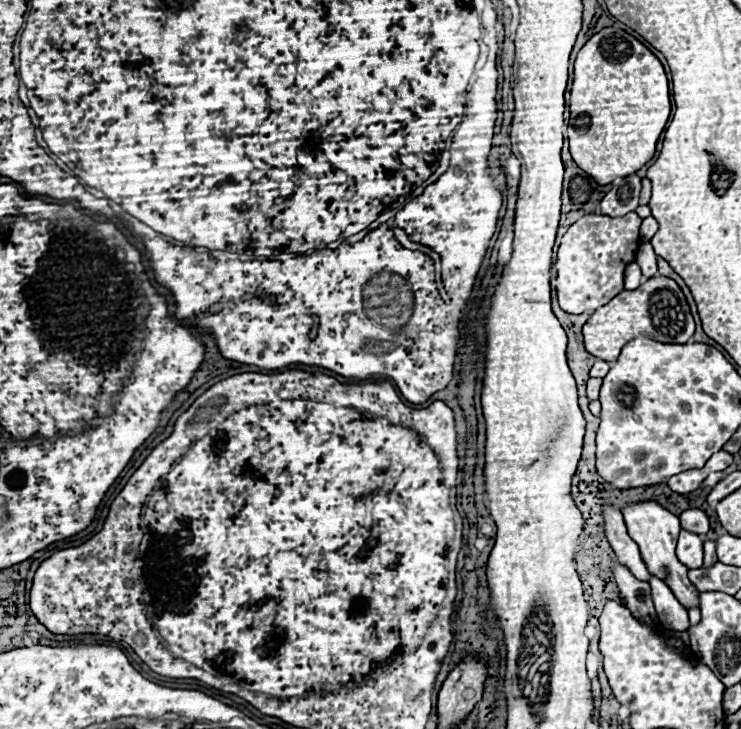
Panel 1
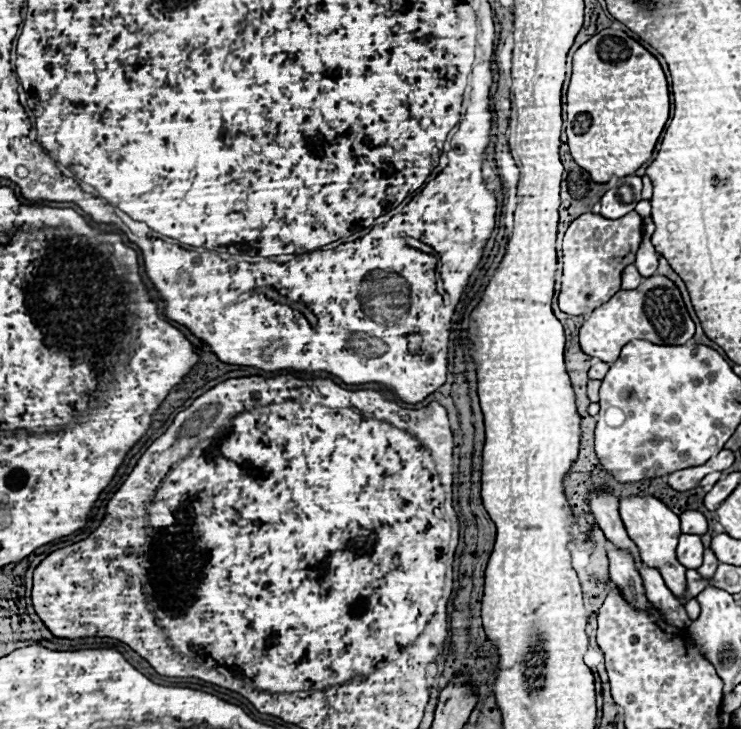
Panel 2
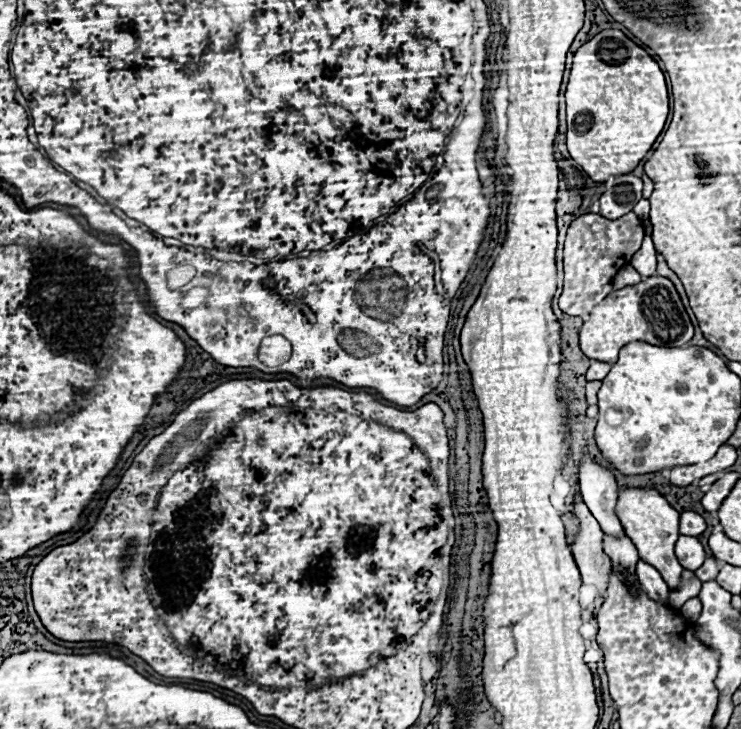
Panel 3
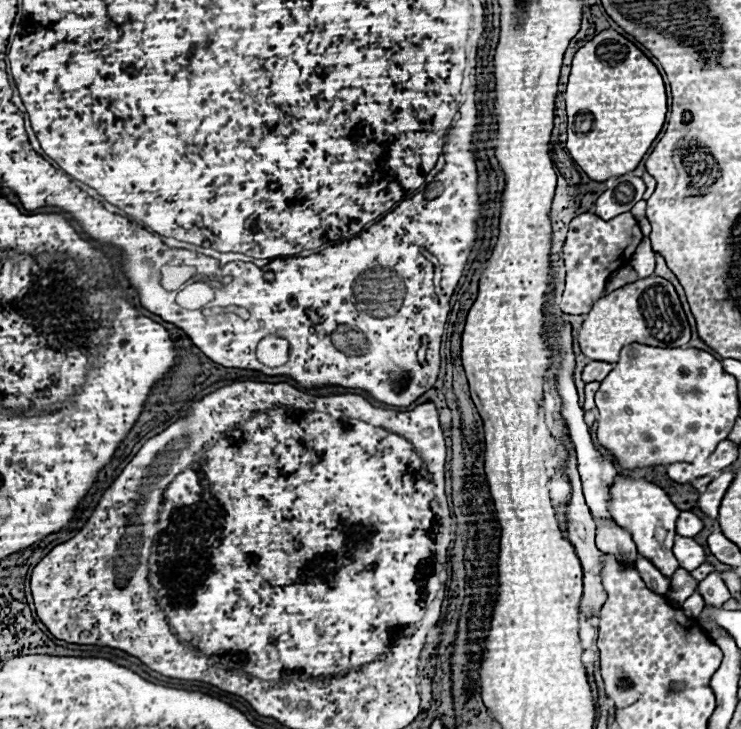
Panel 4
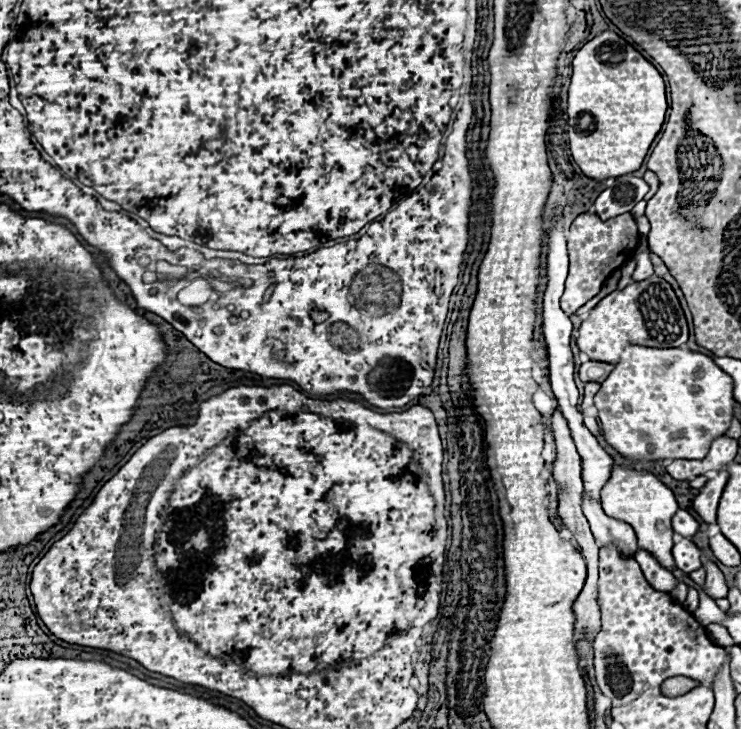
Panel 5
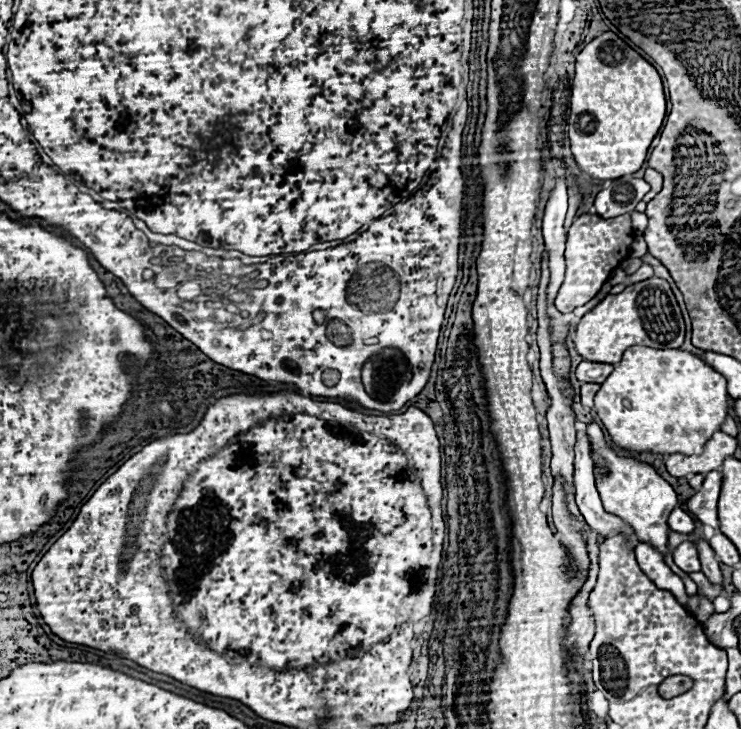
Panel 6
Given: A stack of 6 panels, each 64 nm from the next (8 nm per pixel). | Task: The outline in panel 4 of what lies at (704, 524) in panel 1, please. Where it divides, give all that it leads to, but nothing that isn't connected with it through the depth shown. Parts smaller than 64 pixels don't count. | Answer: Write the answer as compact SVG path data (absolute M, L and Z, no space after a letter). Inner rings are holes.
M680 512L680 516L678 516L678 520L676 520L676 532L680 534L680 536L696 536L700 530L702 530L702 520L696 516L696 514L692 514L692 512Z

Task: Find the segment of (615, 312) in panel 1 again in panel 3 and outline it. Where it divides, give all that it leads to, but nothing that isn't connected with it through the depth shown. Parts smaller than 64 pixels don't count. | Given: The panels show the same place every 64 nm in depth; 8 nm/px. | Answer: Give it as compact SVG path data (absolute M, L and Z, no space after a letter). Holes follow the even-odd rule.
M664 276L644 278L640 284L626 286L610 292L602 304L596 304L588 314L580 330L580 348L590 360L602 360L614 364L622 346L634 340L646 340L648 344L662 344L666 348L684 346L692 340L694 326L680 302L674 284Z

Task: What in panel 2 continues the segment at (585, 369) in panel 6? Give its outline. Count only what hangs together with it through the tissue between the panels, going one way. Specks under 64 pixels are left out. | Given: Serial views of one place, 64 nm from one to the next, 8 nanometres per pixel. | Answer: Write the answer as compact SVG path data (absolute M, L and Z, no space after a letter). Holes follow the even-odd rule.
M596 360L596 362L592 364L592 368L588 370L588 378L590 378L590 380L602 380L602 378L606 376L608 368L610 368L610 364L606 364L606 362L600 362L600 360Z

